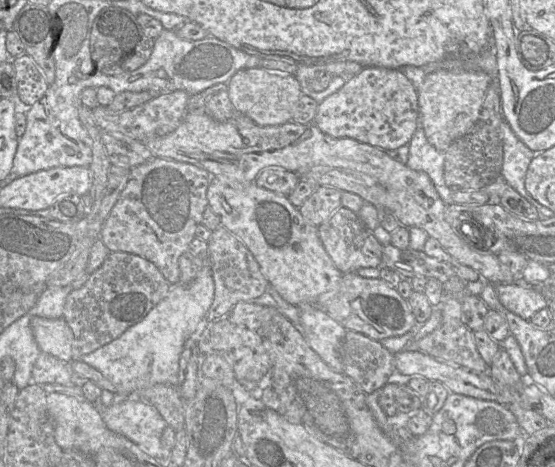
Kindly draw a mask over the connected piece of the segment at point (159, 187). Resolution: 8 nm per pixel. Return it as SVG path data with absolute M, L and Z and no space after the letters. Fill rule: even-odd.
M156 157L135 166L131 169L126 187L106 218L98 239L111 253L126 252L143 257L155 264L171 285L180 283L178 260L188 251L191 241L195 238L196 228L201 224L203 212L209 206L207 189L212 178L208 171L197 165L173 159Z

